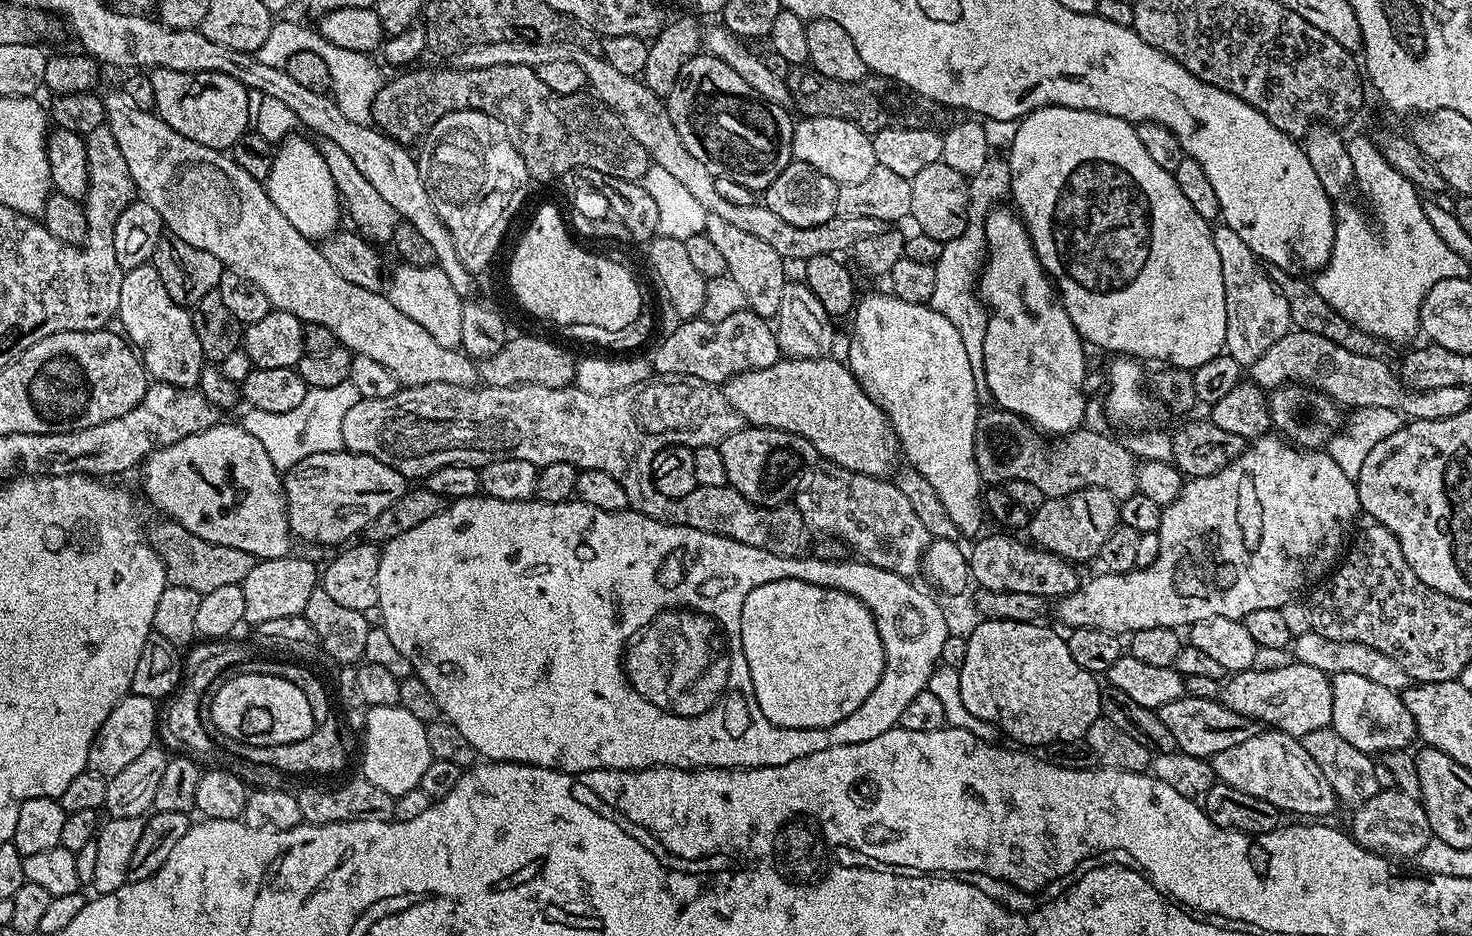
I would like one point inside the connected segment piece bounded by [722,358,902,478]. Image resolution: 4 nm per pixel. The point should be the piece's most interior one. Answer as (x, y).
(820, 400)

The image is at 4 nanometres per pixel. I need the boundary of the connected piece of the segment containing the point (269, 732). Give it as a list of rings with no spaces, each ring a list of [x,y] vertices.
[[[241,671],[240,676],[236,675],[229,675],[212,693],[210,699],[210,724],[215,731],[217,728],[221,732],[221,737],[250,746],[282,746],[286,742],[298,742],[315,730],[317,722],[314,714],[310,714],[306,696],[292,682],[286,682],[286,678],[257,672]]]

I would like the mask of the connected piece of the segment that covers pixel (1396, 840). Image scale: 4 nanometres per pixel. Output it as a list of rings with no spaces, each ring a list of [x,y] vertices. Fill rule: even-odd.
[[[1381,790],[1374,798],[1359,805],[1352,816],[1350,835],[1357,844],[1367,848],[1369,852],[1377,853],[1385,858],[1392,856],[1408,856],[1415,858],[1422,846],[1433,839],[1430,822],[1426,818],[1426,810],[1419,800],[1410,798],[1395,790]]]

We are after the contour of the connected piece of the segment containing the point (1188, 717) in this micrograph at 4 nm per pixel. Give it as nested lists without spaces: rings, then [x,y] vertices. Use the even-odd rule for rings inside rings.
[[[1187,694],[1178,697],[1174,702],[1166,702],[1166,706],[1159,708],[1162,722],[1174,734],[1174,742],[1177,749],[1186,754],[1210,758],[1229,746],[1238,746],[1238,742],[1246,742],[1246,738],[1255,736],[1257,725],[1242,714],[1234,714],[1219,699],[1207,700],[1206,698],[1194,698]]]

